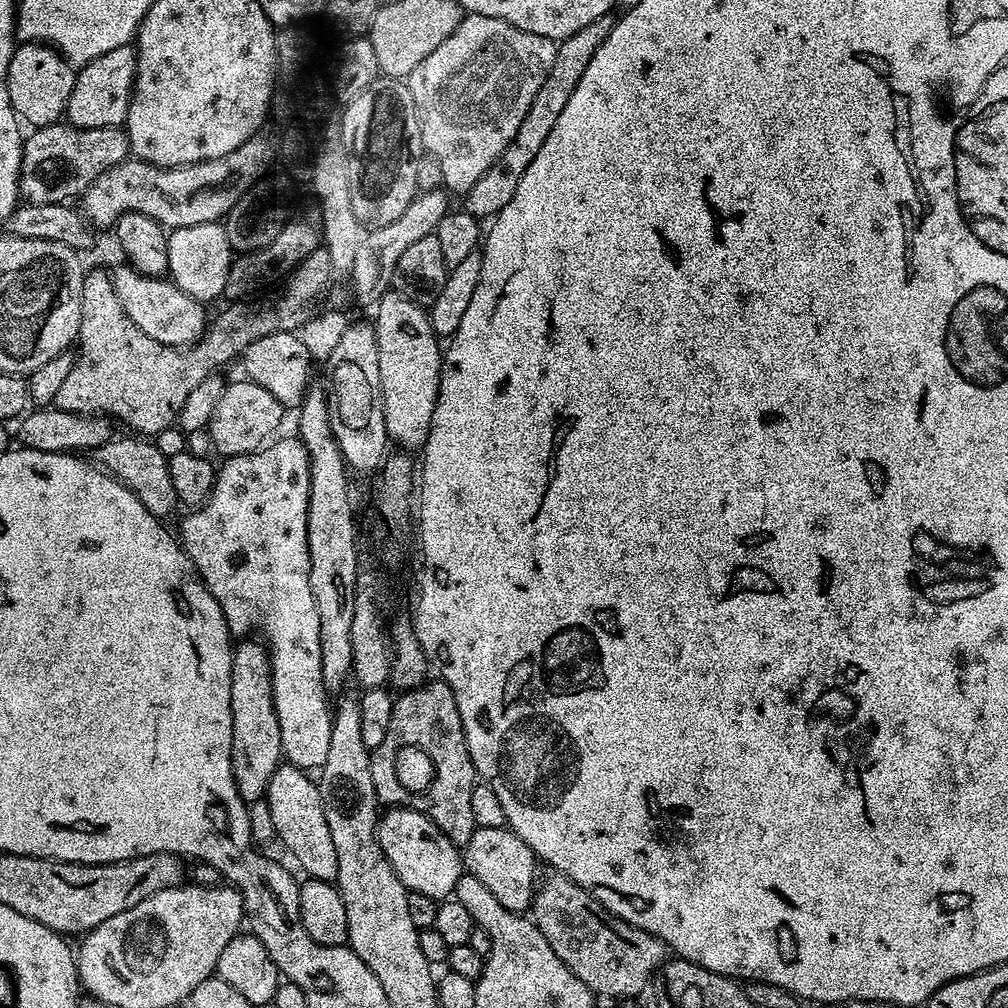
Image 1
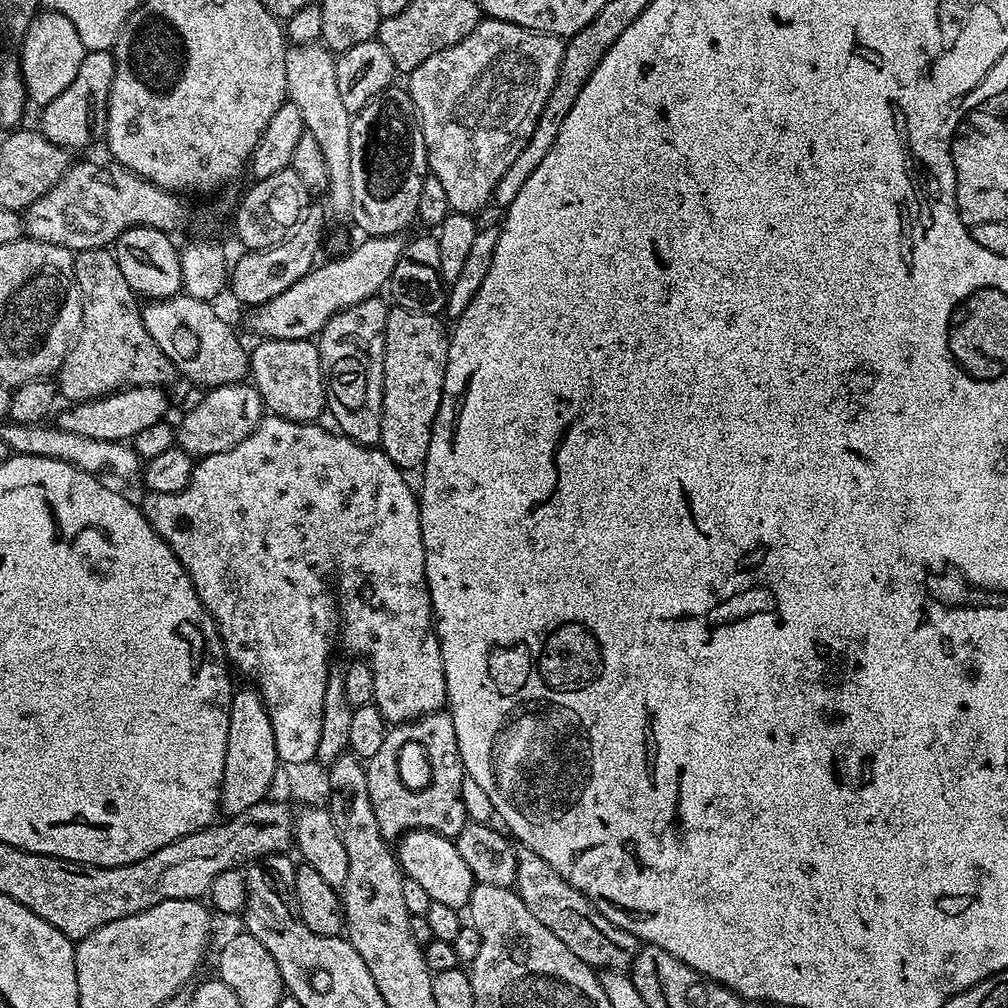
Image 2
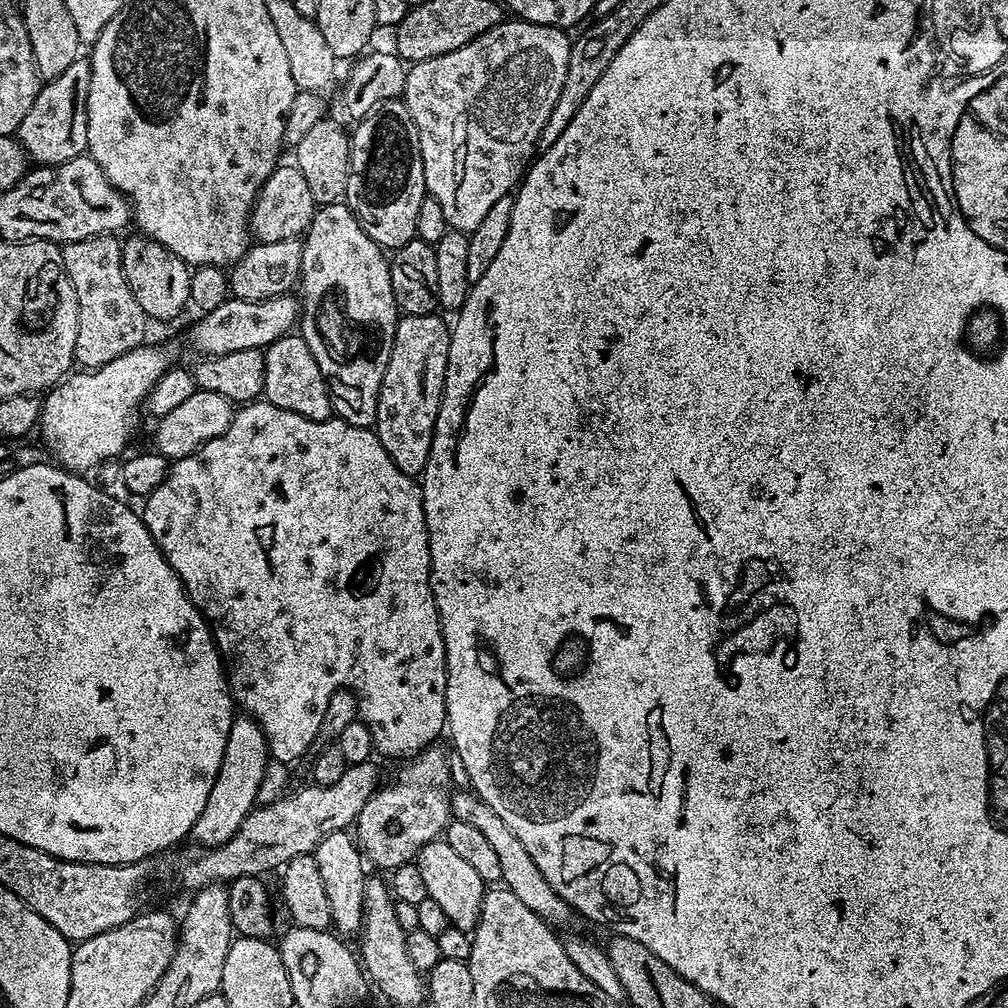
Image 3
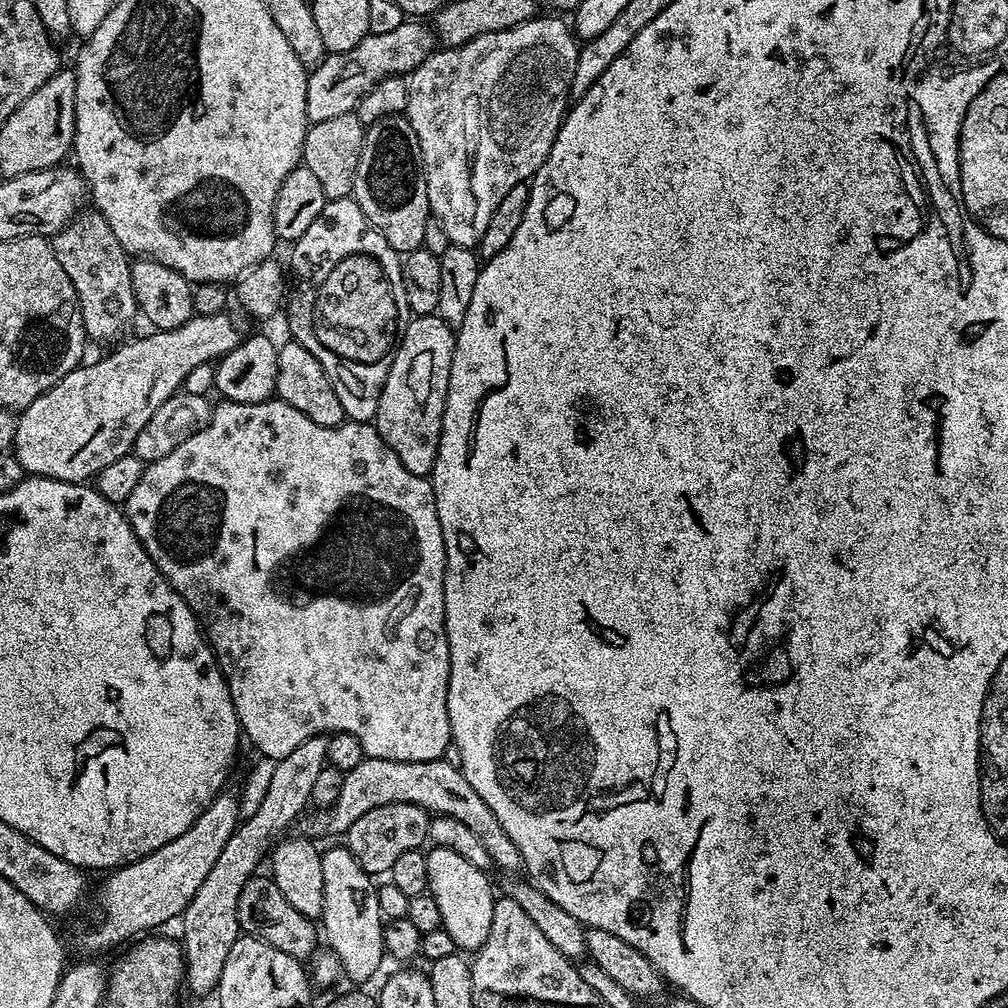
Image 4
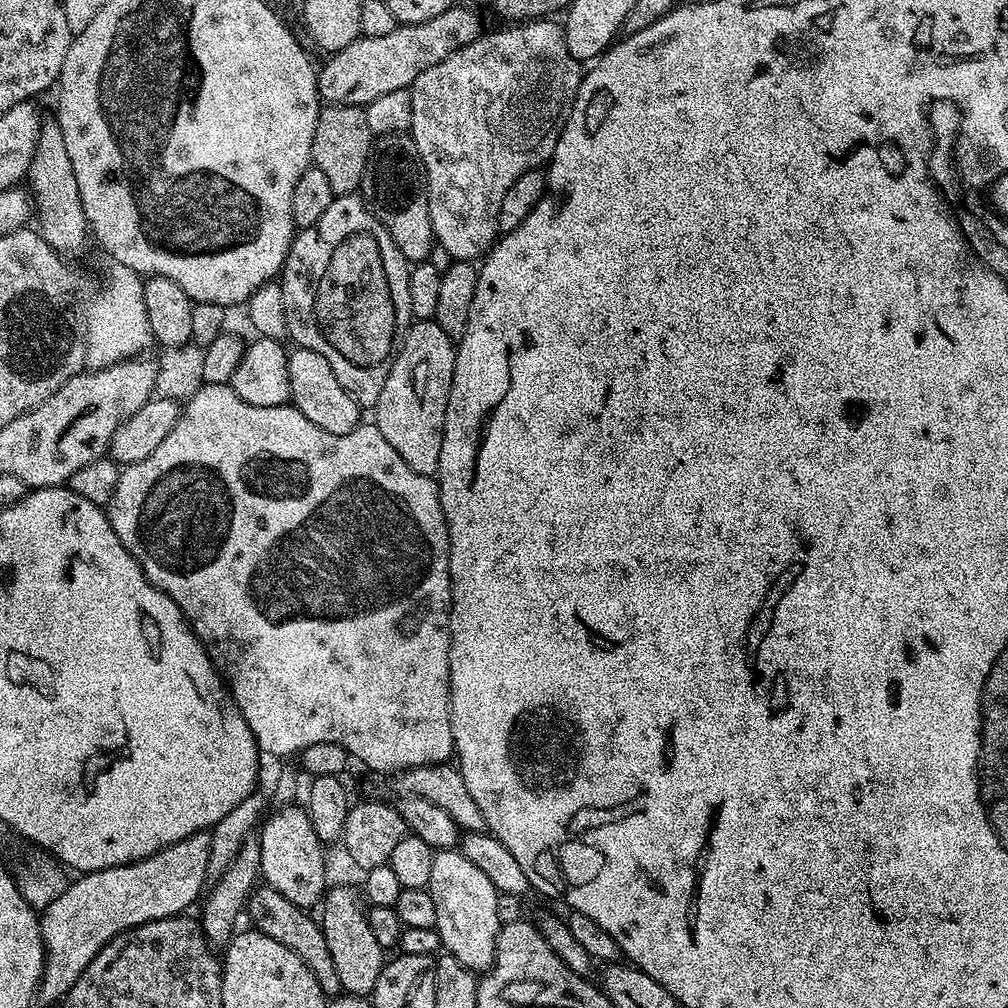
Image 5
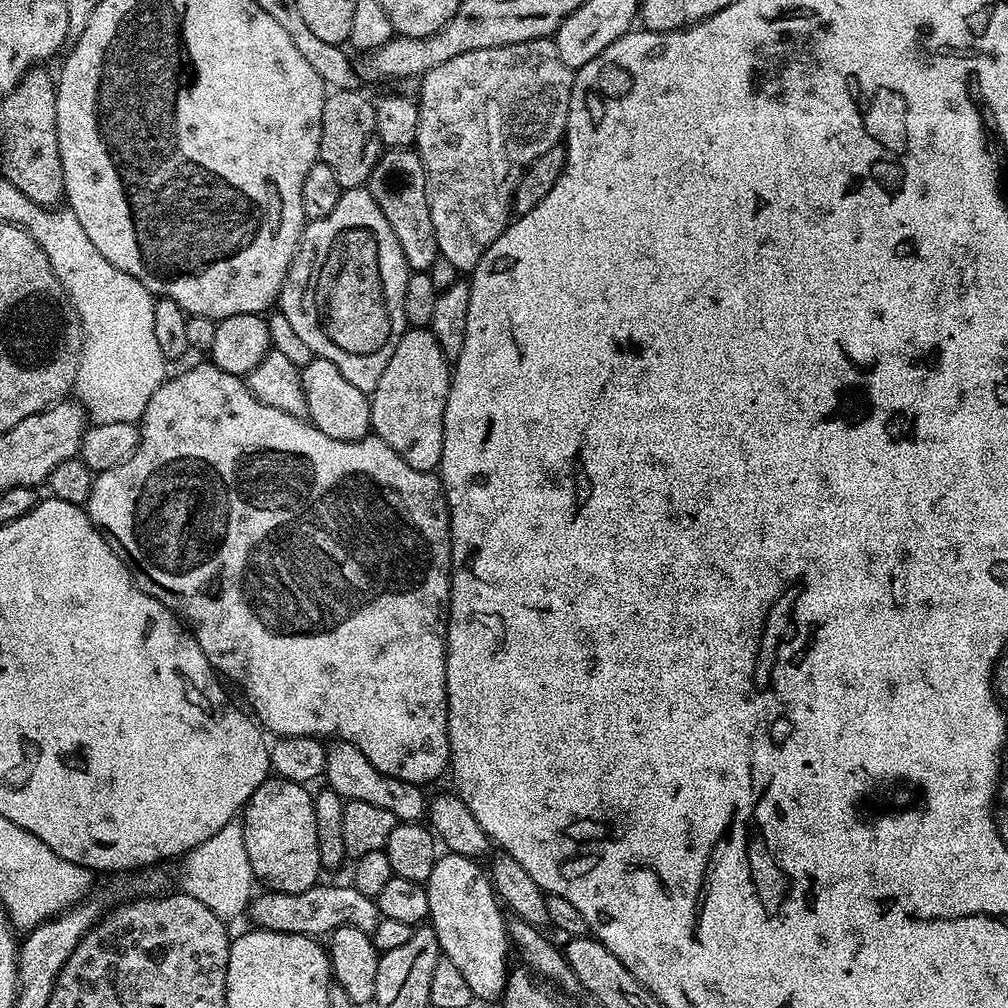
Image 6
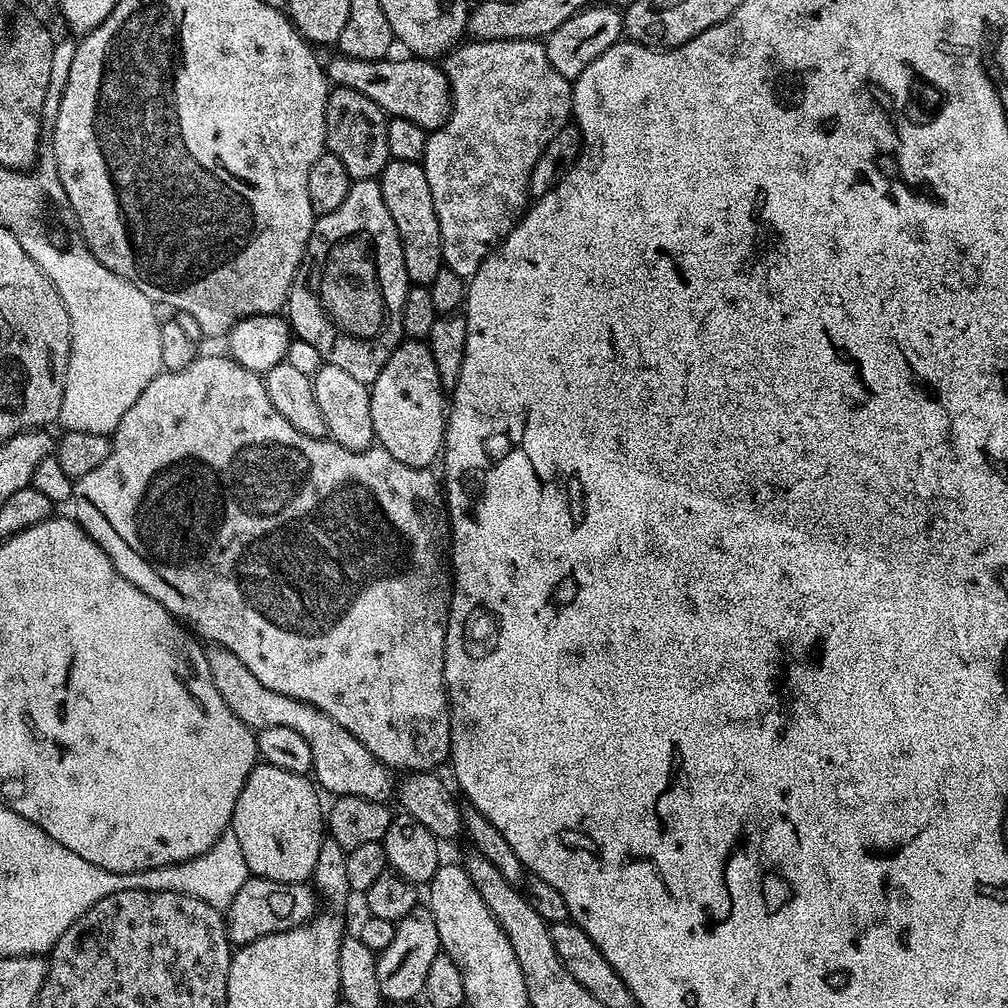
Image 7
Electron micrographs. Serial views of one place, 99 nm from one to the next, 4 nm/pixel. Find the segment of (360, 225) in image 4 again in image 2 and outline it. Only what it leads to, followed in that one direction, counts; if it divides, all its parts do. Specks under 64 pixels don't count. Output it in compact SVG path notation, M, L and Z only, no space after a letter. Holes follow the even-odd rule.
M380 298L363 300L350 306L345 312L331 316L318 337L320 365L324 371L326 389L326 408L337 420L339 431L354 442L376 446L380 443L382 430L382 394L384 393L384 335L386 318L390 311Z

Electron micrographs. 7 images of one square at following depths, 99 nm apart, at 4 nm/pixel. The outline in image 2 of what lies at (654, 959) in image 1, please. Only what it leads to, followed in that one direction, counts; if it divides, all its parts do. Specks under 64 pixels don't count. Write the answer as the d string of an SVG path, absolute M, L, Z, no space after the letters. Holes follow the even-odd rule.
M523 846L516 848L516 883L514 891L520 895L522 902L526 902L526 910L530 910L530 914L534 914L534 918L538 918L538 922L542 922L542 926L548 927L569 950L574 954L578 954L578 958L582 958L582 962L586 962L597 970L631 969L638 951L636 936L622 930L622 926L614 926L614 922L610 922L610 918L606 918L606 914L599 912L583 894L578 890L574 890L574 886L570 886L570 882L566 882L562 878L562 874L558 874L558 870L554 870L554 866L550 866L550 862L538 858L538 854L534 854L534 850Z

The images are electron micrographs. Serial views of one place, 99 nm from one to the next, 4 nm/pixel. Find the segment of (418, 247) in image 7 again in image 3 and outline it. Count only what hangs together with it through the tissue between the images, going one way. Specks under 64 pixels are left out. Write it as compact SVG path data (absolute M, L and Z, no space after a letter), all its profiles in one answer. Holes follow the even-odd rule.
M400 98L379 104L369 116L365 116L351 129L350 139L352 141L352 165L346 193L348 209L356 215L362 230L366 230L368 237L381 248L395 250L406 246L406 242L417 239L418 206L422 206L426 195L418 130L414 126L414 118L410 118L410 110Z

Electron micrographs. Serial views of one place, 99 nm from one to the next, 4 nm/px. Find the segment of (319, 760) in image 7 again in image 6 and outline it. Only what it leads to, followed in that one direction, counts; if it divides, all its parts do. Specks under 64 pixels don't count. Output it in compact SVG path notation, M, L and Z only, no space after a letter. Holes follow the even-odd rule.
M336 740L327 745L328 765L324 767L323 779L327 787L334 789L345 802L357 800L358 802L370 802L370 806L379 806L381 810L390 810L398 822L414 824L425 819L429 801L424 800L425 789L418 784L402 782L393 776L383 776L366 754L358 750L345 740Z

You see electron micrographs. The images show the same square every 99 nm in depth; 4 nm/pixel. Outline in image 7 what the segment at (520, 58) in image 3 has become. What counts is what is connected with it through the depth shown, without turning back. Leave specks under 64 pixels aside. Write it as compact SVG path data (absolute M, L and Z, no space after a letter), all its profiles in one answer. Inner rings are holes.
M540 40L464 42L447 53L442 67L452 88L452 113L441 128L428 132L422 163L426 182L430 182L430 198L434 198L434 214L438 214L443 267L470 278L485 258L515 230L516 223L529 207L528 183L534 162L538 162L550 138L565 128L572 116L573 81L550 66L550 58L546 58Z

